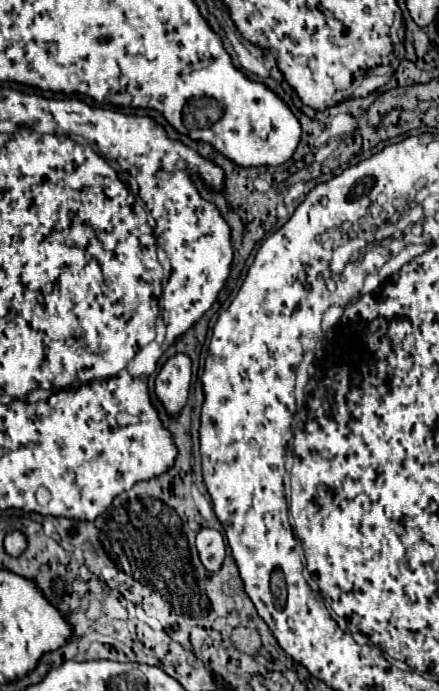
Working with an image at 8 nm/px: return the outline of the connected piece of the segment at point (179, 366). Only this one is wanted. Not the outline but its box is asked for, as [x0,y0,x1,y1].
[155,354,191,418]

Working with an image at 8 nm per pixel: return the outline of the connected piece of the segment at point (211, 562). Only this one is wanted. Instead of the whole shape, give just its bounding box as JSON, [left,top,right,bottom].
[197,528,225,572]

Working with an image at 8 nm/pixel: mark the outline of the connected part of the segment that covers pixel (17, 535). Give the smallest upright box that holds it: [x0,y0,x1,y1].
[5,532,27,556]

